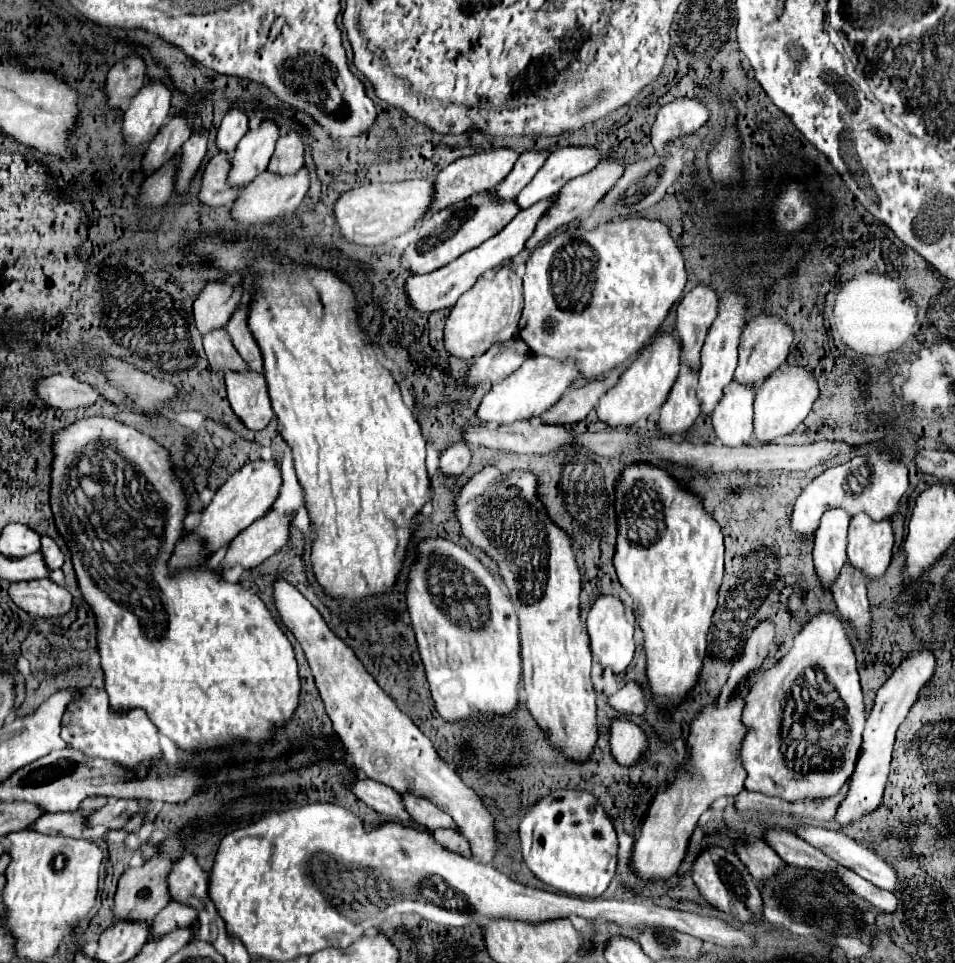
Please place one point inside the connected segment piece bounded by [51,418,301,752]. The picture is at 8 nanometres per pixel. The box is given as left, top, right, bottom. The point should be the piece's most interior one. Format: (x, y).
(205, 659)

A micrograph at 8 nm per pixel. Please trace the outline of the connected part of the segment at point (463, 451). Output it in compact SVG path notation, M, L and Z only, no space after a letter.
M455 444L447 448L439 460L441 474L445 478L459 478L471 462L471 450L465 444Z

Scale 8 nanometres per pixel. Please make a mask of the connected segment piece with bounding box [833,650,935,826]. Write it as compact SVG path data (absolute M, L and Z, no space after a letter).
M931 650L913 652L907 660L903 660L903 664L893 672L893 676L877 692L875 706L873 706L873 710L867 718L867 724L865 724L863 746L861 746L861 752L859 752L857 768L851 776L851 780L849 780L847 796L839 804L837 814L833 818L841 826L851 824L851 822L859 820L861 816L871 814L881 804L883 790L885 790L885 784L887 784L887 774L889 774L889 762L891 762L891 750L893 750L893 742L895 742L895 730L905 720L911 704L915 702L915 696L917 696L919 688L931 678L933 668L935 668L935 658L931 656Z

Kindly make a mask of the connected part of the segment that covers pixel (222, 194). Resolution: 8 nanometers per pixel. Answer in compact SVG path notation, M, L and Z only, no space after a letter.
M219 152L213 156L201 174L201 186L199 186L199 202L203 206L215 208L215 206L231 206L231 202L239 196L241 188L227 186L225 178L229 172L229 156Z

